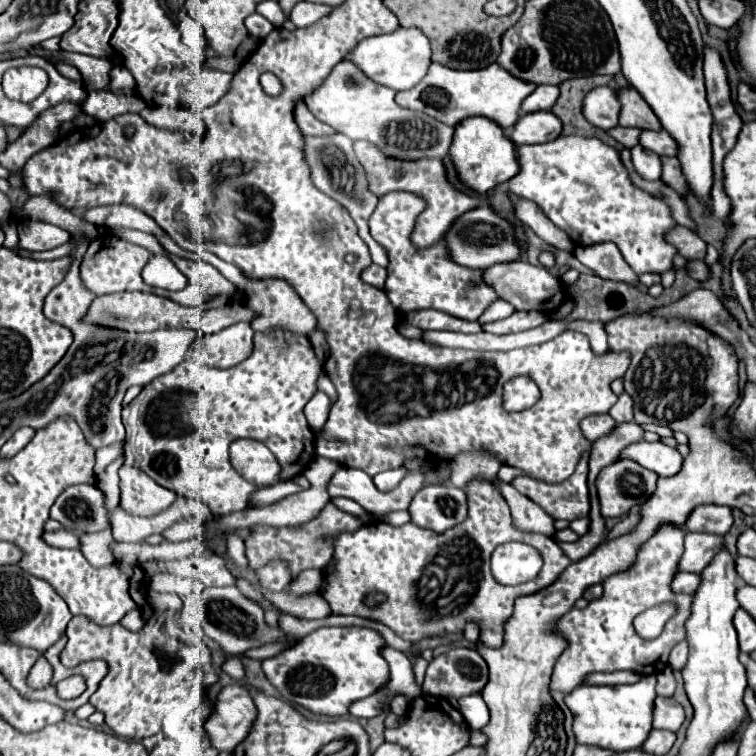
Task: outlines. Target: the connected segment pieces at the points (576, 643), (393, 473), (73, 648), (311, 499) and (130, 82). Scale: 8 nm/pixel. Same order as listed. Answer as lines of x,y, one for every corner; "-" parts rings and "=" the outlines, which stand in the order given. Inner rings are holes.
660,524
658,532
638,548
634,564
626,572
616,572
602,582
602,596
592,600
584,610
570,610
556,622
556,632
566,638
568,646
554,664
550,690
560,690
564,694
572,692
590,672
614,672
630,670
640,676
660,674
668,666
670,650
684,640
684,622
690,616
692,596
674,594
670,590
670,580
678,572
678,560
684,552
686,530
676,524
-
674,602
676,614
666,622
662,634
654,640
644,640
636,634
632,620
658,604
=
398,468
398,470
388,470
388,472
380,472
374,480
376,480
376,488
382,492
390,492
398,486
398,482
404,478
406,470
=
74,616
66,628
68,644
60,654
64,666
74,668
88,660
106,660
108,674
90,698
90,704
106,716
106,724
124,738
146,738
162,730
164,716
174,708
178,698
190,692
190,672
204,668
210,660
210,650
200,646
186,646
162,632
152,618
140,632
130,632
120,624
96,626
84,616
=
316,456
312,462
310,462
310,470
312,470
312,486
308,490
302,490
298,494
292,494
292,496
286,496
270,506
264,506
264,508
246,508
242,512
232,512
228,516
216,516
210,518
210,524
206,524
206,530
214,530
214,532
222,532
226,528
254,528
254,526
260,526
260,524
266,524
266,526
274,526
274,528
280,528
280,526
290,526
290,528
296,528
296,526
302,526
310,520
314,520
320,510
326,506
328,502
328,494
326,494
326,484
328,480
332,478
332,474
338,470
338,464
332,462
332,460
326,460
326,458
320,458
=
116,64
112,70
110,70
110,90
112,92
120,92
120,94
134,94
134,76
132,72
122,66
122,64

